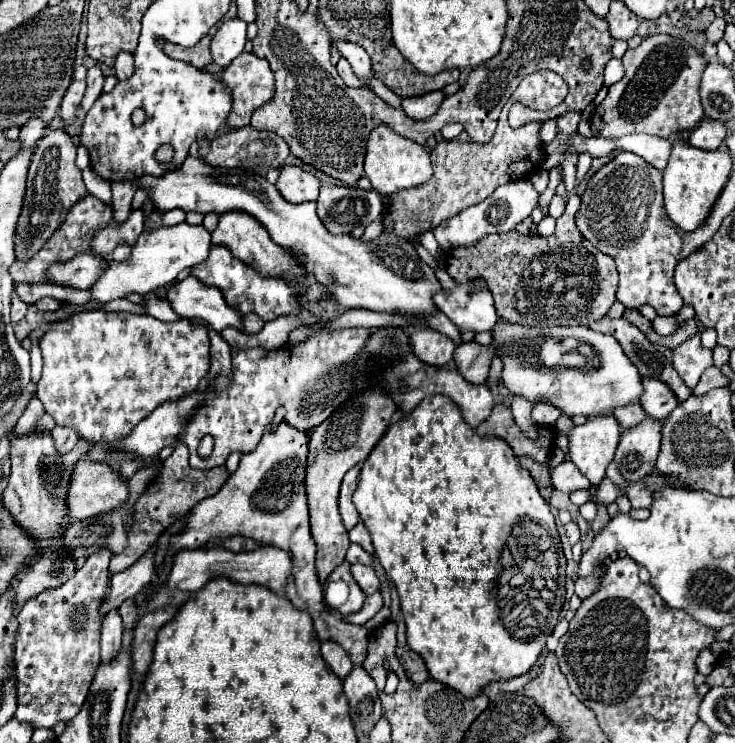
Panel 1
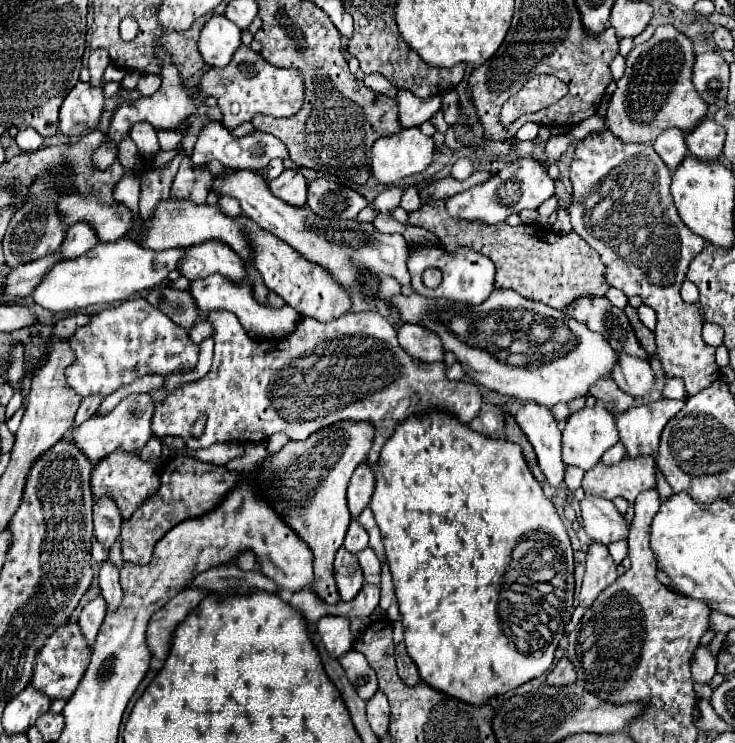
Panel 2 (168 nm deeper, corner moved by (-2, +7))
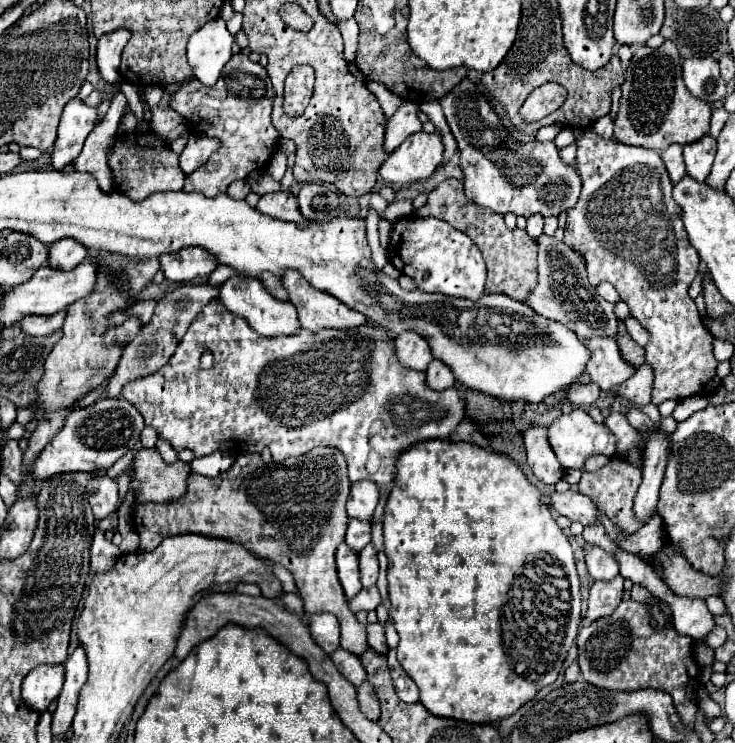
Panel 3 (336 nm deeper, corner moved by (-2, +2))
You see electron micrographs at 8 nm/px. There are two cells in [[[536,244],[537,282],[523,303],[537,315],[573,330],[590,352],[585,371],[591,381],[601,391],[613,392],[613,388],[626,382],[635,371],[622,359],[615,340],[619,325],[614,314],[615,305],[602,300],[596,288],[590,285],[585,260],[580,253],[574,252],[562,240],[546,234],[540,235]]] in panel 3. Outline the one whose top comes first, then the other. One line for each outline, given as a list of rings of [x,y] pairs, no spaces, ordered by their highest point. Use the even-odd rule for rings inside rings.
[[[546,234],[536,239],[537,282],[527,293],[523,303],[534,313],[549,321],[556,321],[573,330],[583,342],[594,337],[613,337],[618,331],[619,320],[615,317],[613,303],[602,300],[596,288],[590,285],[585,260],[564,242]]]
[[[594,337],[586,339],[584,345],[590,352],[585,371],[601,391],[613,392],[633,375],[635,368],[622,359],[615,338]]]

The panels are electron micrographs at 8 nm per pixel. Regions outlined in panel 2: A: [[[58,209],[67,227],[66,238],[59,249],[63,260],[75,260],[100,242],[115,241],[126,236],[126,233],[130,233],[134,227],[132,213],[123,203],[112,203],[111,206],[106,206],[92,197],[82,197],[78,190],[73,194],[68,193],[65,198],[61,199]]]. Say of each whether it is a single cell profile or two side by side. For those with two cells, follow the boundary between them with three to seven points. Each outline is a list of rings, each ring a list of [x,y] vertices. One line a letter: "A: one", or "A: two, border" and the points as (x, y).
A: two, border (67, 227), (79, 220), (87, 221), (96, 232), (100, 241)

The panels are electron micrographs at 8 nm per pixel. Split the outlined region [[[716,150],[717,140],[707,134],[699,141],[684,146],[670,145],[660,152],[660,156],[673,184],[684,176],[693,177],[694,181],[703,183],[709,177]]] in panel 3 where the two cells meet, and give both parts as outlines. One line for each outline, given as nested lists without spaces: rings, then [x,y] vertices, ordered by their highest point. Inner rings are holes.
[[[710,134],[701,137],[699,141],[683,146],[683,158],[686,176],[693,177],[699,183],[706,182],[709,177],[717,150],[717,140]]]
[[[678,144],[670,145],[660,152],[666,172],[673,184],[678,183],[686,176],[685,163],[683,158],[683,146]]]

